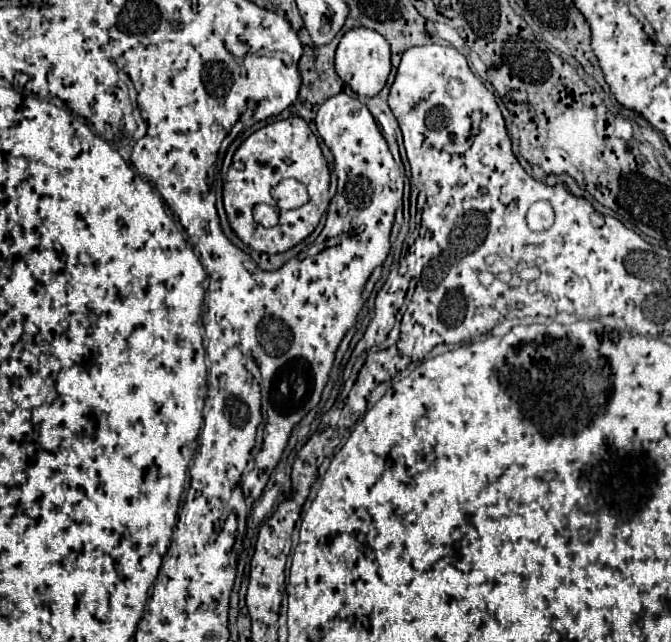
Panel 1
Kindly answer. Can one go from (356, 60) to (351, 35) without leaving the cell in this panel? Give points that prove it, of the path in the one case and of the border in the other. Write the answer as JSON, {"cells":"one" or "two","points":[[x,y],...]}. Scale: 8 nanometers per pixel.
{"cells":"one","points":[[352,48]]}

